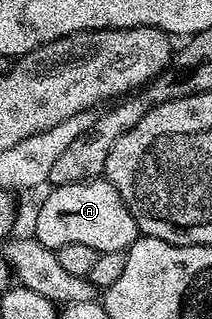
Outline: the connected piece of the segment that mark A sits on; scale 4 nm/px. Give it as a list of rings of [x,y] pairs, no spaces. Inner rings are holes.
[[[98,177],[88,183],[53,187],[50,192],[33,219],[32,234],[45,247],[56,249],[63,245],[91,245],[91,249],[99,253],[124,252],[139,238],[131,209],[127,209],[123,197],[119,197],[115,185],[111,185],[108,179]]]

